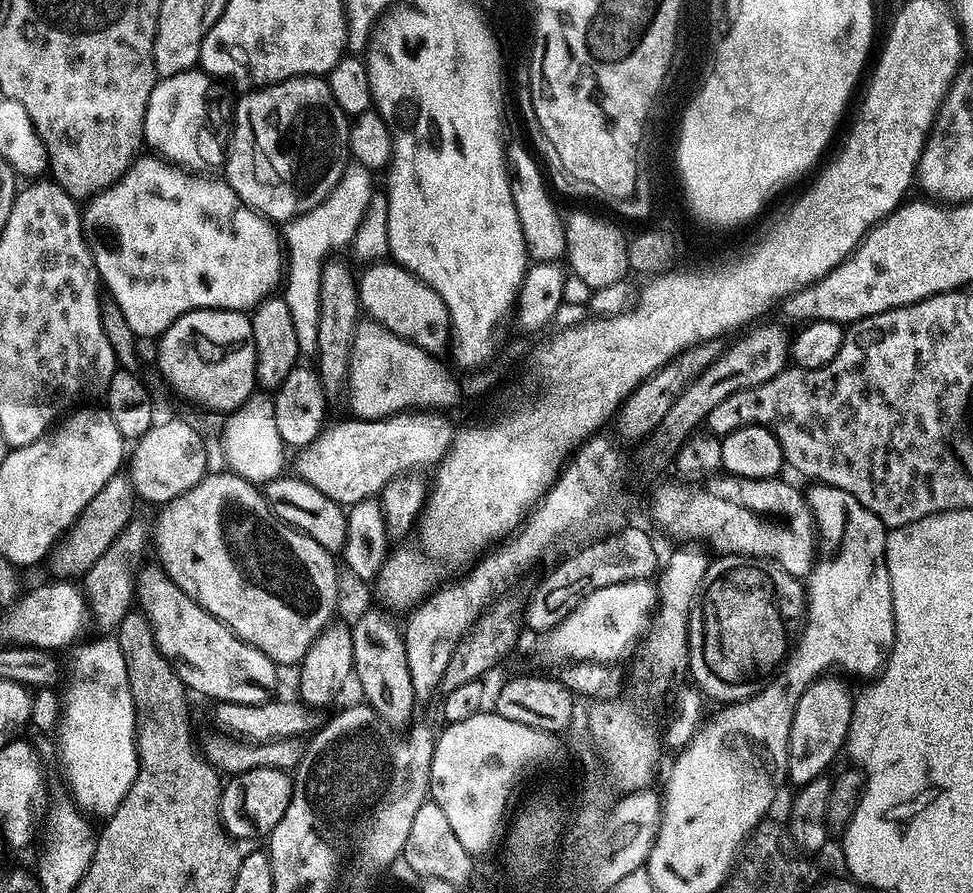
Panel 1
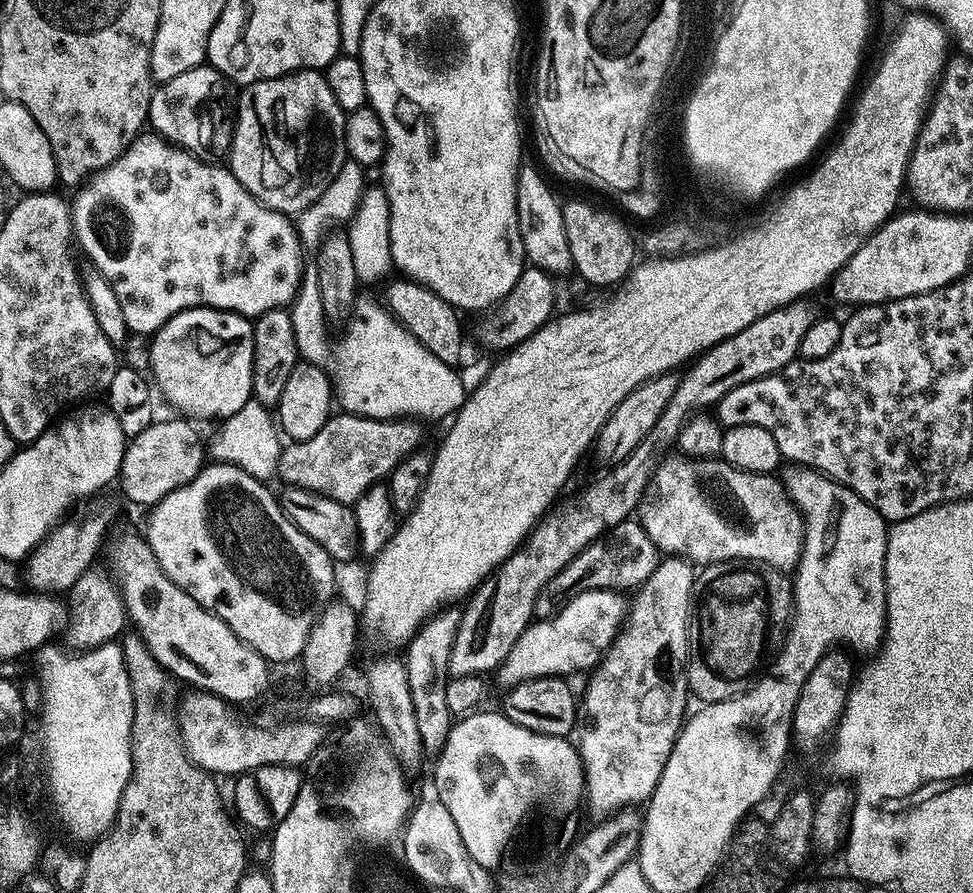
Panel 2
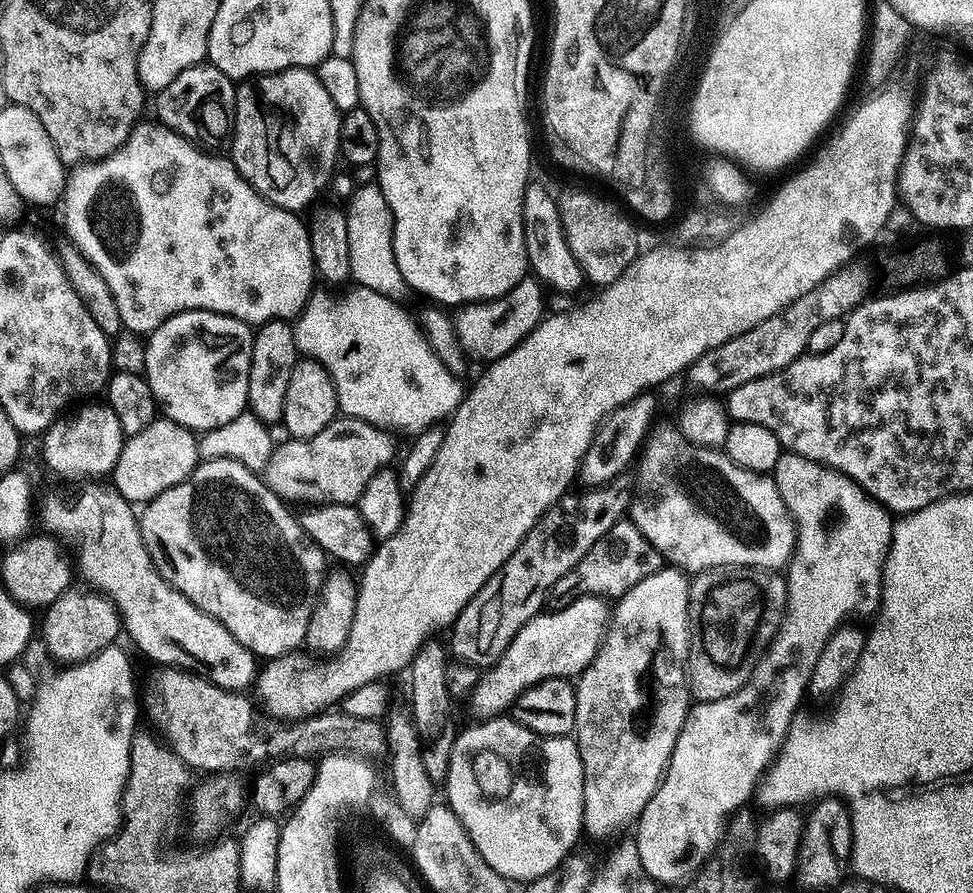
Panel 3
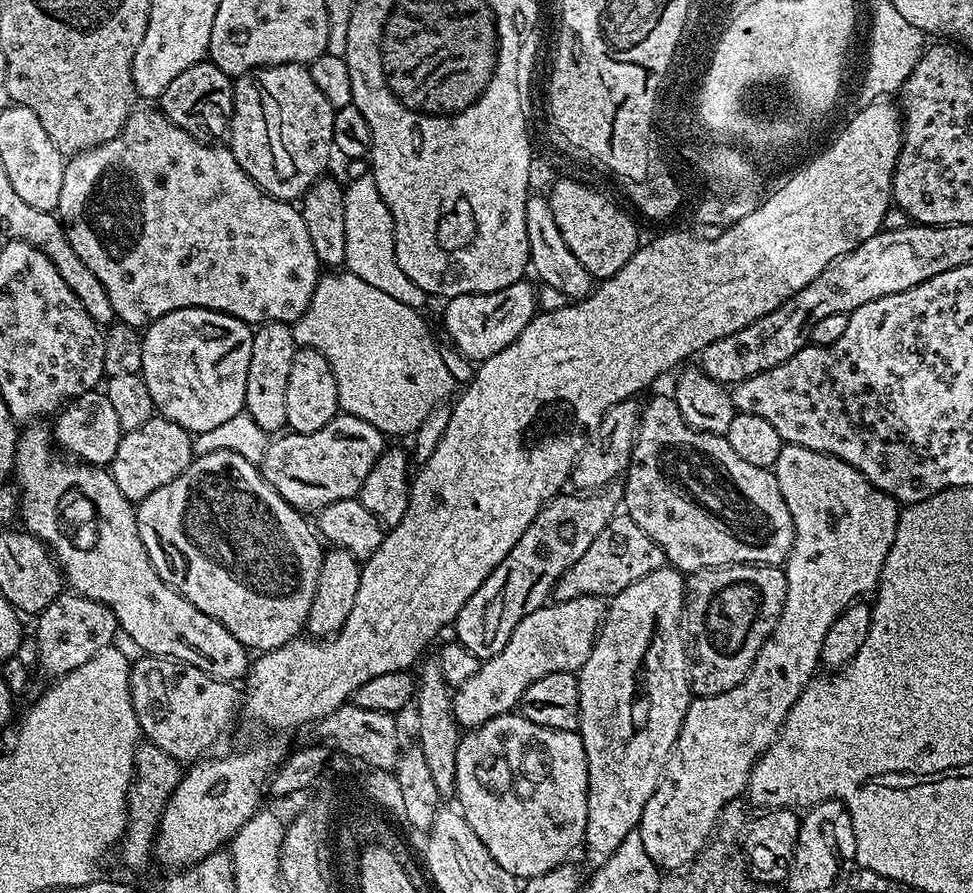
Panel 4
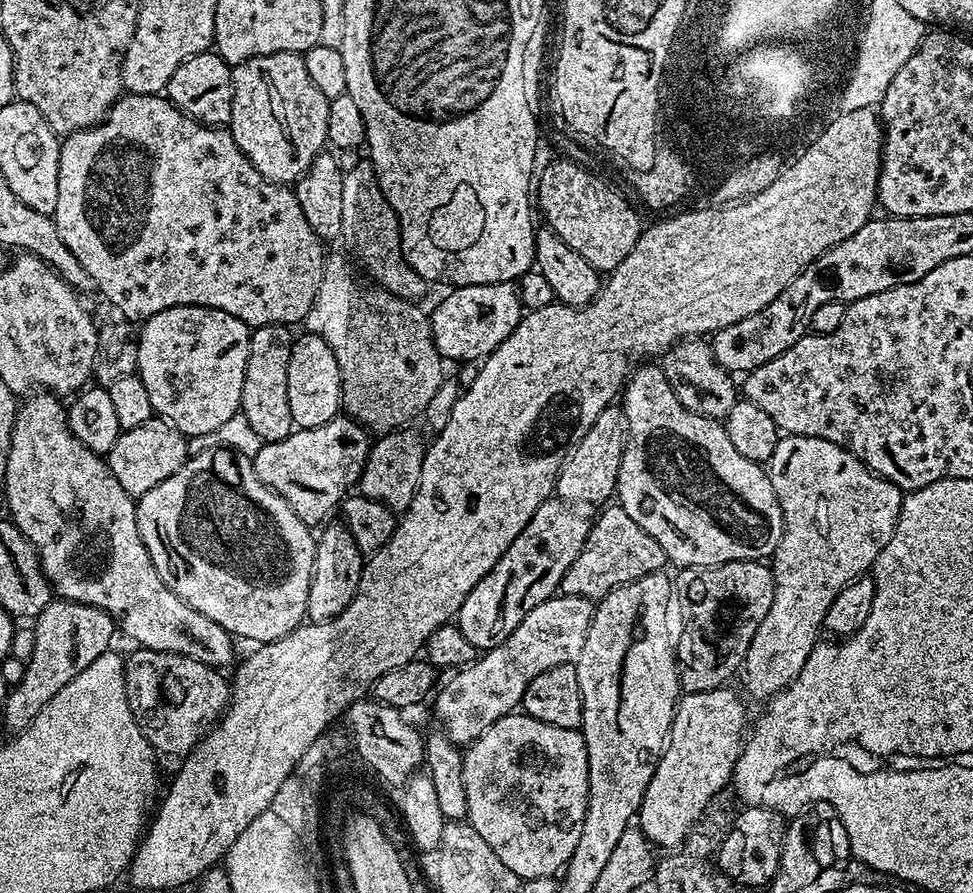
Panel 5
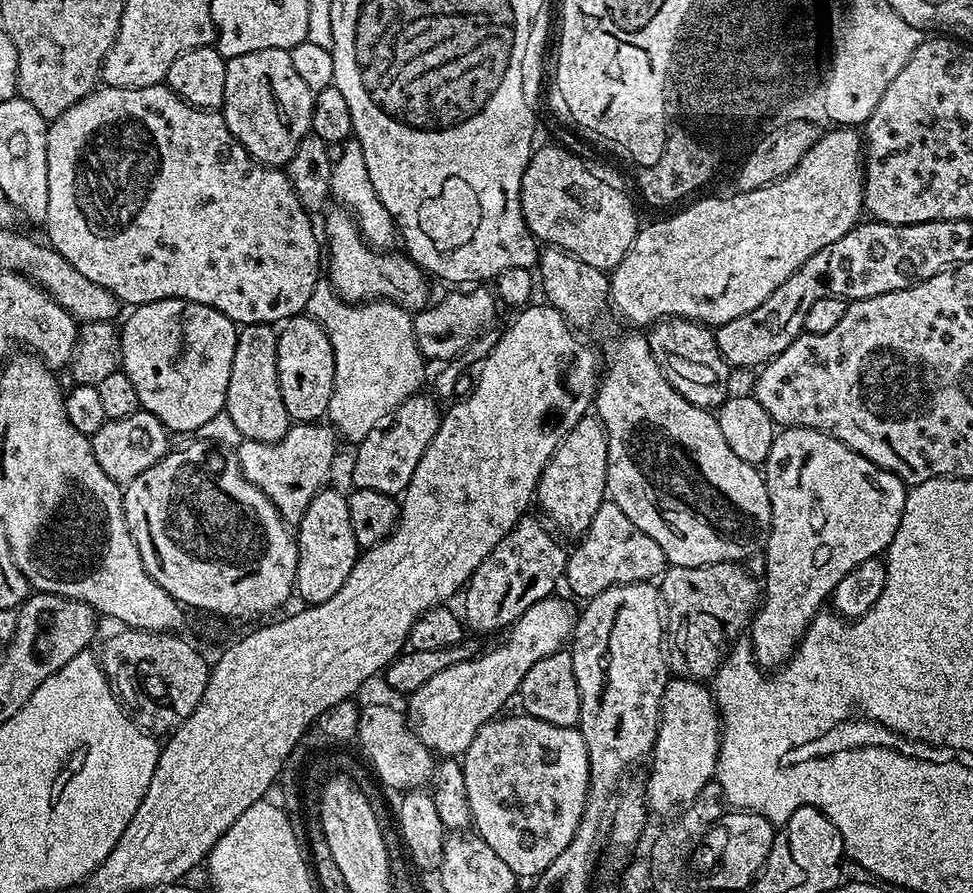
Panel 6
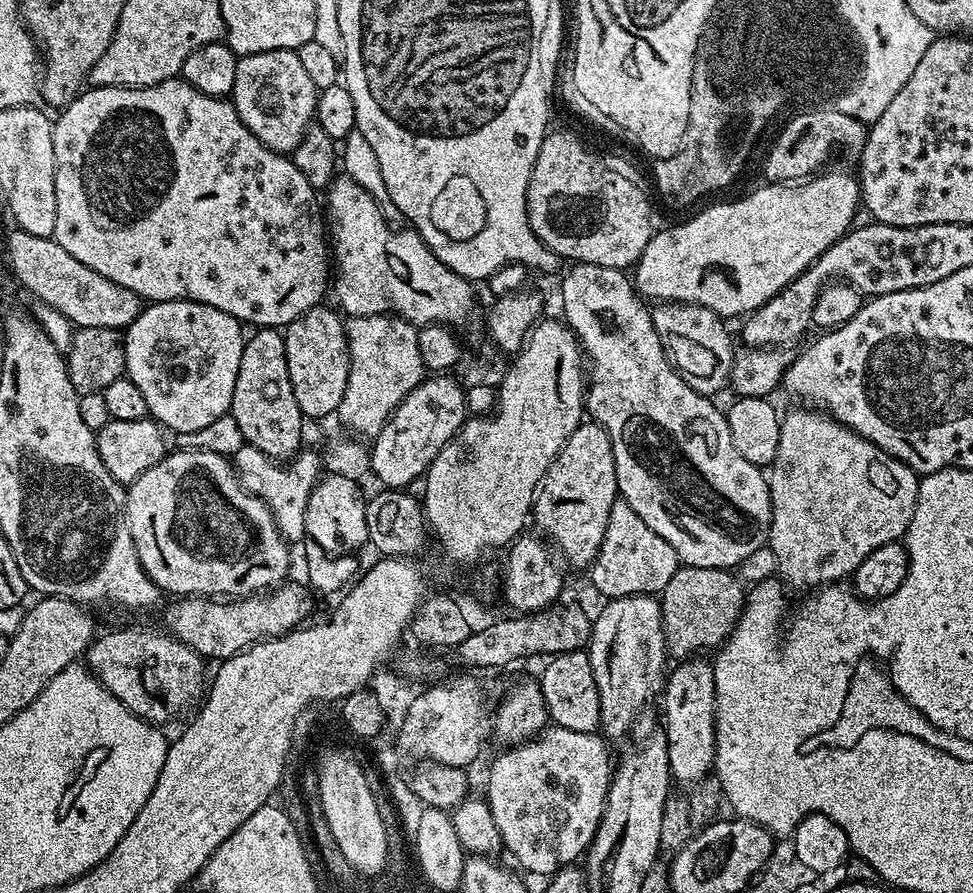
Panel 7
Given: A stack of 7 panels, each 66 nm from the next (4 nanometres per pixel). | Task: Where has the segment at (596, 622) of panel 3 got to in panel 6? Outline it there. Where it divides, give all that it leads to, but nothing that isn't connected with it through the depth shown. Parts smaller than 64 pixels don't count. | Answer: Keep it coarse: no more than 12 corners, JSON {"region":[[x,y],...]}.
{"region":[[539,600],[508,644],[435,674],[406,707],[433,753],[460,758],[576,612]]}

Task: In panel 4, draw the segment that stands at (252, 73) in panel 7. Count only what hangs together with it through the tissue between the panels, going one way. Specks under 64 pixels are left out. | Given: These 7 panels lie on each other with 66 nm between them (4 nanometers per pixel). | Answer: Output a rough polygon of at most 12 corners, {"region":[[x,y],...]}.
{"region":[[302,64],[235,77],[230,147],[274,198],[325,175],[334,109]]}

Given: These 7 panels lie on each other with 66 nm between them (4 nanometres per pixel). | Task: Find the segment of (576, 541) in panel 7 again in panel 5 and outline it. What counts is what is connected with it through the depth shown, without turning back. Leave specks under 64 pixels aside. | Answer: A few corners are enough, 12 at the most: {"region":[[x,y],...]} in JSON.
{"region":[[602,410],[563,457],[555,495],[572,506],[611,501],[626,425]]}

